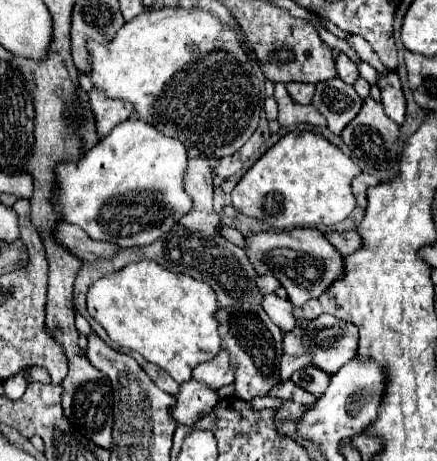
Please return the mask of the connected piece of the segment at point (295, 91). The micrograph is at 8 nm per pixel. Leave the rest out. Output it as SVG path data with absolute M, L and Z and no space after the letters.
M289 83L287 91L289 91L289 95L291 95L293 101L297 101L299 105L305 105L305 103L311 101L315 87L307 85L307 83Z

